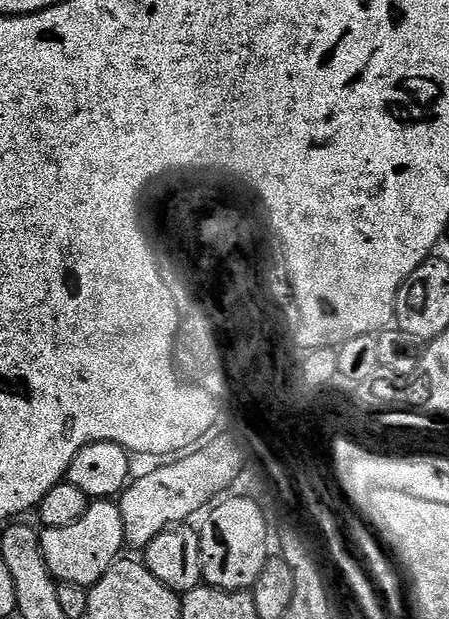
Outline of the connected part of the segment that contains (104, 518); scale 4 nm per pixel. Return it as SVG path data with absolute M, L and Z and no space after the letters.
M111 499L92 500L85 515L81 515L73 527L43 529L41 544L47 569L56 582L84 587L96 585L105 574L112 572L114 565L111 564L125 549L123 520L118 504Z

